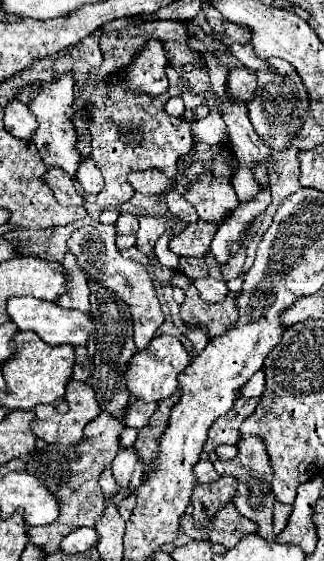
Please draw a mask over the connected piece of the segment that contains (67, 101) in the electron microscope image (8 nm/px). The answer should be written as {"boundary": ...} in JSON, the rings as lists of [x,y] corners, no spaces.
{"boundary":[[[65,73],[59,79],[55,79],[53,83],[45,83],[41,85],[41,91],[37,95],[37,99],[29,105],[31,113],[35,115],[39,127],[35,129],[35,135],[31,135],[31,141],[37,145],[39,155],[43,159],[43,163],[47,167],[61,167],[63,171],[67,171],[69,175],[77,173],[79,167],[79,153],[75,149],[77,143],[77,133],[75,133],[75,125],[73,125],[73,73]]]}

